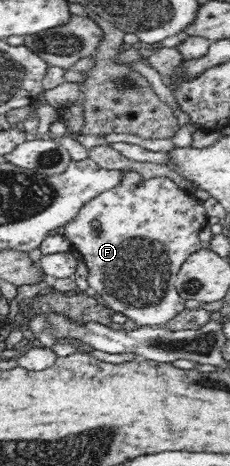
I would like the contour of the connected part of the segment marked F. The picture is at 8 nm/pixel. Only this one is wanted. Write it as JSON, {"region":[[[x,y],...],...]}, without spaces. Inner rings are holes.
{"region":[[[131,170],[117,188],[111,188],[92,202],[87,202],[77,218],[64,227],[64,236],[81,255],[88,268],[88,288],[98,294],[103,304],[113,312],[131,318],[139,326],[159,326],[185,313],[184,300],[175,292],[176,273],[191,254],[202,250],[199,232],[206,226],[208,218],[202,201],[187,195],[170,179],[143,179]],[[93,220],[99,222],[96,228],[93,227]]]}

